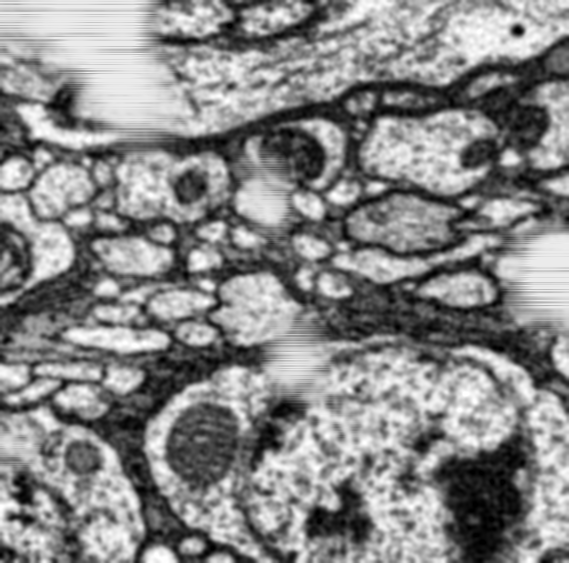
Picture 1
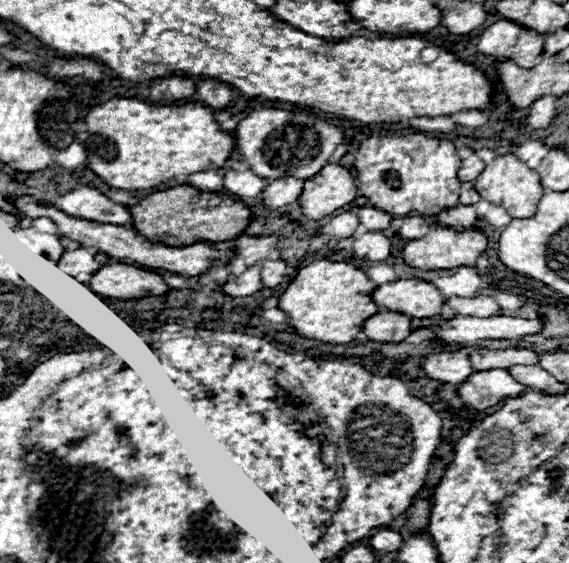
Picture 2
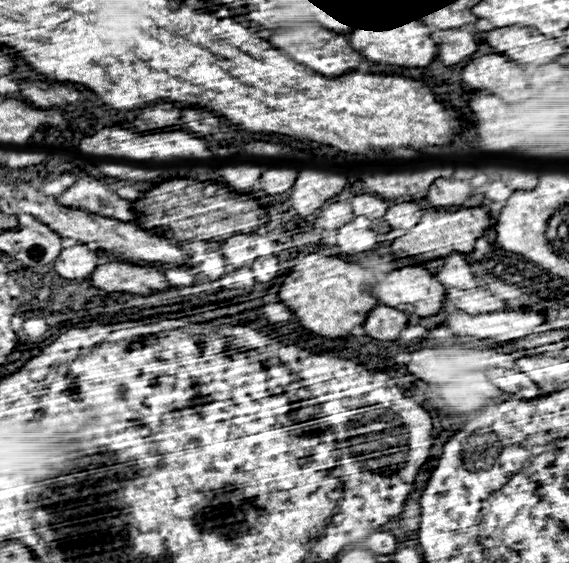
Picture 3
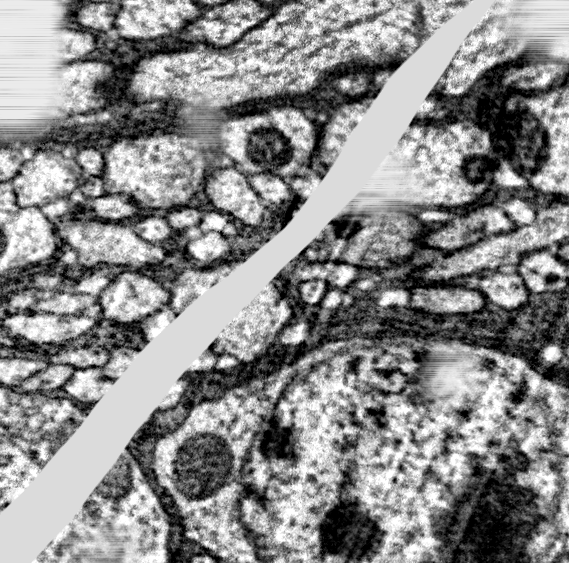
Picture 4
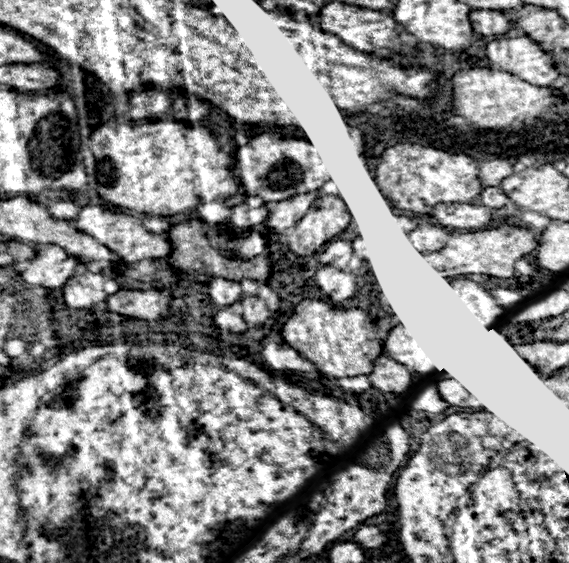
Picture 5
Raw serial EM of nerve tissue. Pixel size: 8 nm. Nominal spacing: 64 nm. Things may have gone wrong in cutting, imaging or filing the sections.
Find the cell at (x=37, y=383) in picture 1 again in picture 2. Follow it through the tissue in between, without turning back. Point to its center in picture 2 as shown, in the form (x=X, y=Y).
(x=533, y=377)

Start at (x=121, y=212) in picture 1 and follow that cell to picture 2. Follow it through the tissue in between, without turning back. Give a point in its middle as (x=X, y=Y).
(x=404, y=174)

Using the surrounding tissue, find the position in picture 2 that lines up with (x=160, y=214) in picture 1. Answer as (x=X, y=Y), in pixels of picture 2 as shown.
(x=418, y=206)

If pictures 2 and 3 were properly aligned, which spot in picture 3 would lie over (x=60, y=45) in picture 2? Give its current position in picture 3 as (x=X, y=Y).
(x=48, y=74)

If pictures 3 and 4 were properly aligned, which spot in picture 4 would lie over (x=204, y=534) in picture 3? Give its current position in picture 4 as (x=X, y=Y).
(x=377, y=551)

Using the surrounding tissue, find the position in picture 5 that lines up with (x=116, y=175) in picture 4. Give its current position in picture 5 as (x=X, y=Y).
(x=467, y=184)

